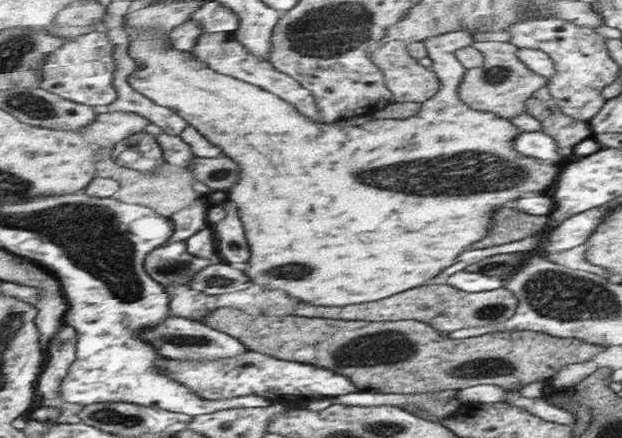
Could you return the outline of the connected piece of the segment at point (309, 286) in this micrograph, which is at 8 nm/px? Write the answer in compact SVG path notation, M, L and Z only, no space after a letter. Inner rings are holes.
M470 31L450 32L426 38L426 41L424 41L429 53L428 57L433 63L431 69L436 73L438 79L441 80L441 90L438 91L437 96L430 98L430 100L422 104L423 108L420 113L407 119L374 118L359 127L344 126L340 123L330 124L313 121L309 116L300 113L290 102L282 100L280 96L276 96L273 92L260 88L258 85L234 79L232 76L218 73L214 68L198 60L190 52L172 50L170 37L168 37L169 34L146 34L146 36L134 37L134 40L130 41L129 56L134 60L137 68L129 75L127 82L133 87L135 92L139 92L156 105L171 109L188 124L198 128L208 140L214 140L213 143L218 144L222 148L223 155L236 158L235 161L240 168L240 180L238 180L238 184L234 184L229 190L228 197L238 208L238 218L242 219L244 233L248 236L250 248L252 248L252 254L254 254L252 260L248 262L250 270L246 269L246 274L250 274L252 283L264 284L268 290L286 290L290 296L294 296L298 300L304 300L304 302L318 304L318 306L348 306L348 304L362 304L362 302L382 300L382 298L394 296L398 292L404 292L404 290L410 290L410 288L416 288L416 286L424 286L428 280L436 278L440 272L444 272L446 268L454 266L458 262L458 257L463 252L474 248L474 244L477 244L489 235L491 228L493 228L493 216L495 216L495 212L499 208L509 206L508 202L524 198L526 194L530 194L534 190L540 194L540 190L548 188L552 184L554 176L556 176L558 168L554 164L540 164L535 158L527 157L518 149L515 149L515 140L522 134L522 130L511 119L492 112L472 110L472 108L468 108L460 100L458 90L460 90L460 84L462 84L462 80L466 76L467 69L458 61L457 51L474 44L471 34L472 32ZM474 152L482 152L482 156L478 156L478 160L462 160L462 156L474 156ZM342 164L350 164L350 168L354 168L356 174L350 174L350 172L344 174L342 168L340 168ZM440 182L446 184L446 194L444 196L442 196Z

